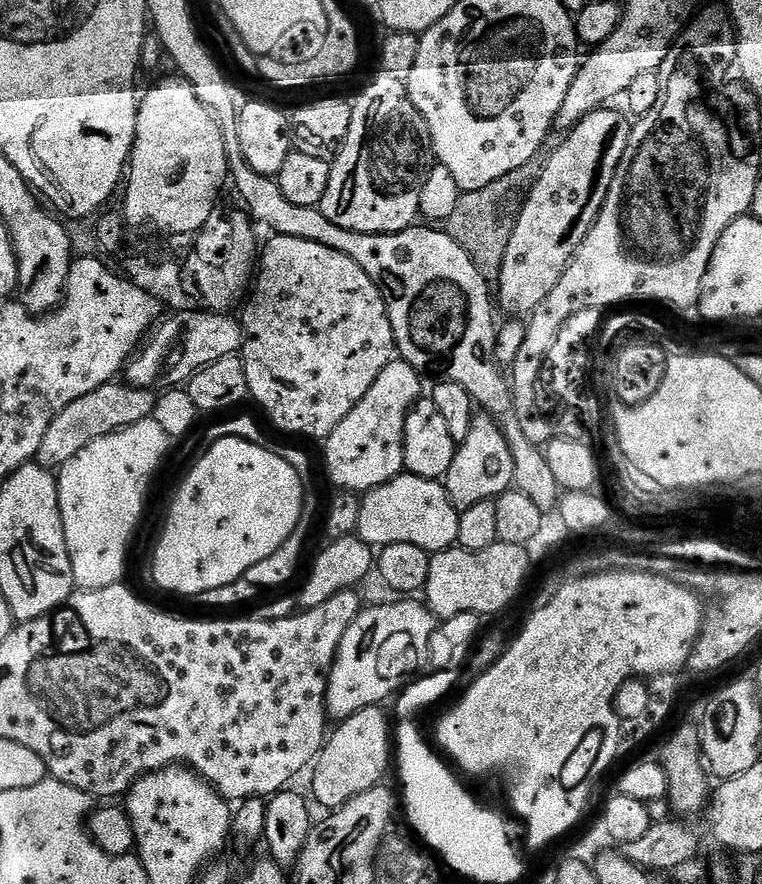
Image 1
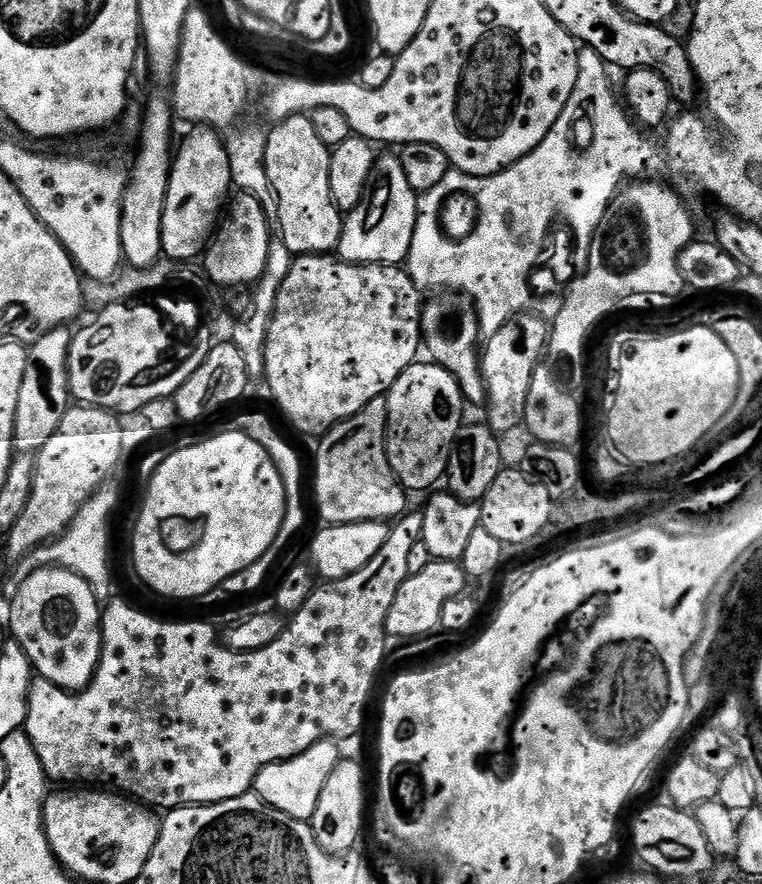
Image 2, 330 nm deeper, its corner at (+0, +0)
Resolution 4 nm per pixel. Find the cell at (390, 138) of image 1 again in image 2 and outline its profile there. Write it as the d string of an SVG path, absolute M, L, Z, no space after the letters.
M377 155L376 165L372 168L368 186L364 190L364 197L358 202L358 206L354 206L354 210L344 217L344 229L338 249L339 259L347 260L349 264L403 265L407 261L408 251L414 238L417 199L418 194L410 186L410 181L406 179L406 173L402 171L399 155Z

